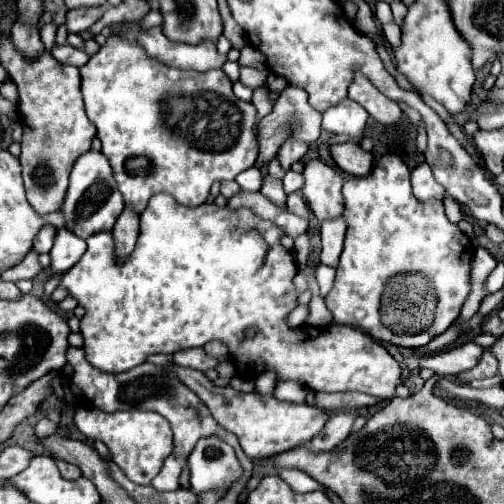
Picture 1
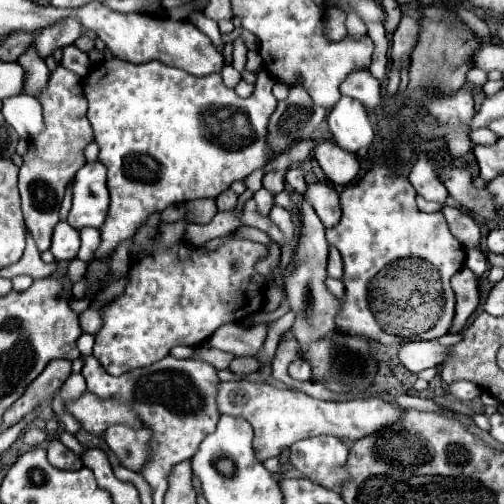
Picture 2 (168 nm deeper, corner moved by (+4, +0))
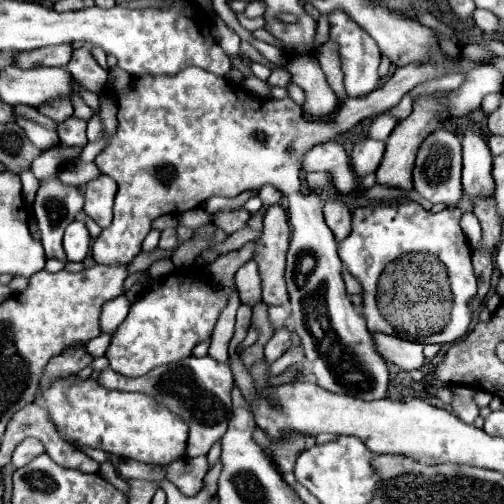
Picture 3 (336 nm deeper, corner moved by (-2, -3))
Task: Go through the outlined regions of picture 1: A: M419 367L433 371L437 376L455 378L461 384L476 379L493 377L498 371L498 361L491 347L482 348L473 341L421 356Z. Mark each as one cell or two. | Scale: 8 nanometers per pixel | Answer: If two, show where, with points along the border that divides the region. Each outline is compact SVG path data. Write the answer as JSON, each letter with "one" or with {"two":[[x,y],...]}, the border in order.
{"A":{"two":[[483,348],[475,365],[454,377]]}}

